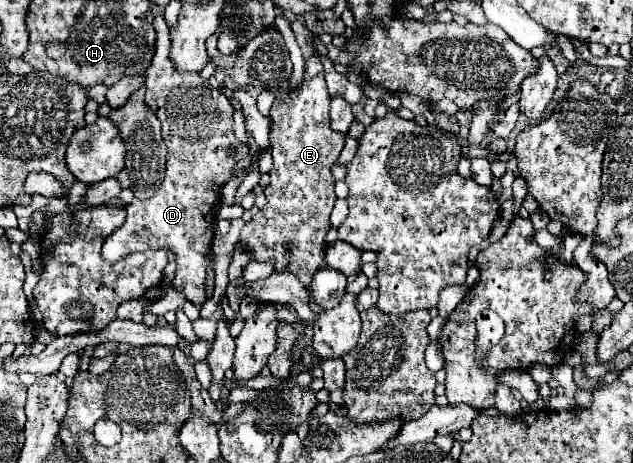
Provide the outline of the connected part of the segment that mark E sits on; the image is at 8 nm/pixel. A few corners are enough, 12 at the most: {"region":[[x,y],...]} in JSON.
{"region":[[322,61],[270,109],[272,183],[240,241],[310,287],[344,133]]}

